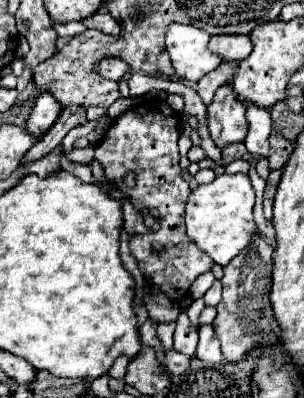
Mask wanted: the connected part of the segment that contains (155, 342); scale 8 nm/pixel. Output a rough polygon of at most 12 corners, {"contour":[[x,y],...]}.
{"contour":[[156,321],[140,327],[144,345],[156,351],[158,361],[164,359],[164,347],[156,337]]}

